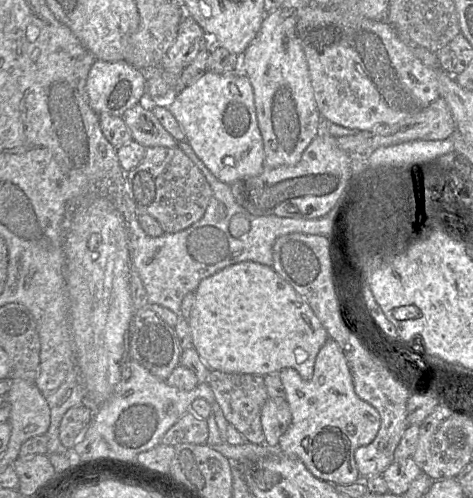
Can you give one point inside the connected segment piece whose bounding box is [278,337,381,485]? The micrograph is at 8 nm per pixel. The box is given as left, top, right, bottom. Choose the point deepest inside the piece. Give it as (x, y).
(329, 422)

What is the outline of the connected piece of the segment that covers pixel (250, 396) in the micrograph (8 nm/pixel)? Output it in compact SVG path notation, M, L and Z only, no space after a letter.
M212 370L207 378L207 383L211 387L225 419L238 430L246 441L253 444L265 442L261 426L261 408L269 396L264 377L257 374L224 373Z

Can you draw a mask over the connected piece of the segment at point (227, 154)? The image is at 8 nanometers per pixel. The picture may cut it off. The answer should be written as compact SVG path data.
M207 71L174 98L167 99L166 107L184 132L185 140L220 181L232 184L257 176L265 169L263 139L258 127L253 87L247 75Z

